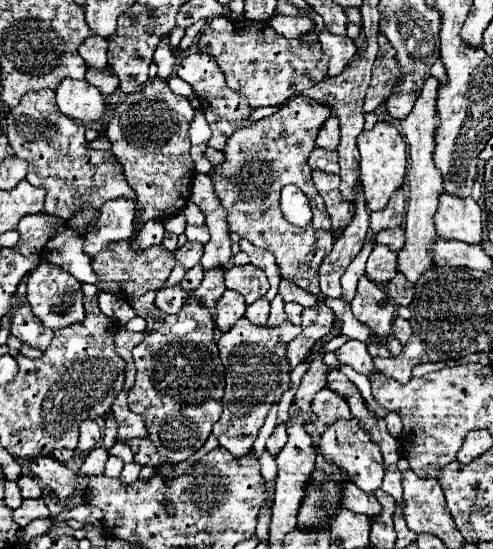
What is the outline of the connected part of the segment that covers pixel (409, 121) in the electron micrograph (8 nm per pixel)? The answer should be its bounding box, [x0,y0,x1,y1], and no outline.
[398,76,442,282]

